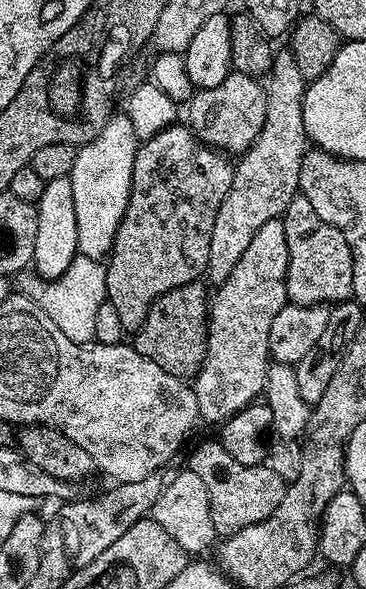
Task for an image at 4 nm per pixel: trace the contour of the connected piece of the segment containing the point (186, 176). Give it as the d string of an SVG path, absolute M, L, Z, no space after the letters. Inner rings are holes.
M184 124L167 126L165 130L139 143L137 155L134 156L129 204L118 224L112 251L106 258L106 300L114 304L122 319L124 331L139 330L150 308L166 292L205 277L210 260L214 216L218 216L218 208L222 208L222 200L230 188L233 169L229 155L201 142Z

